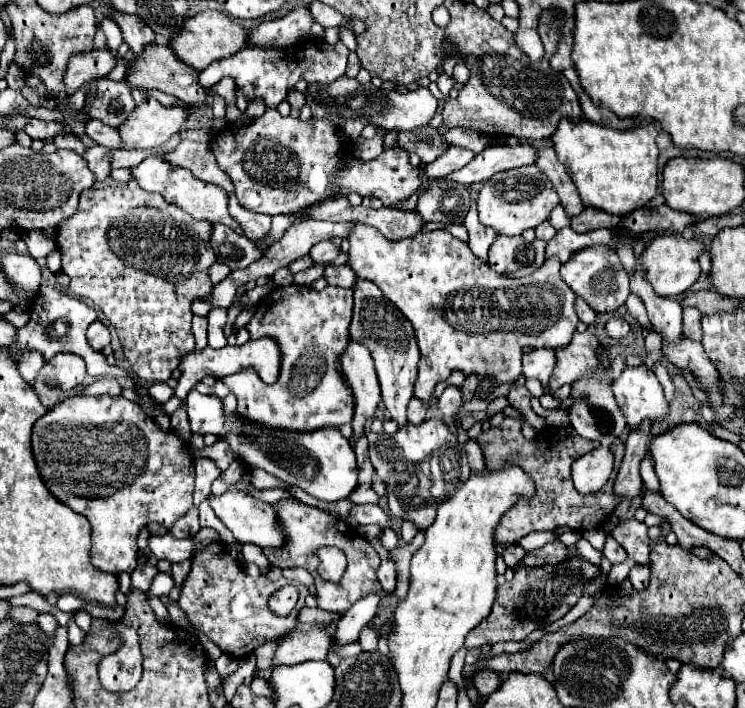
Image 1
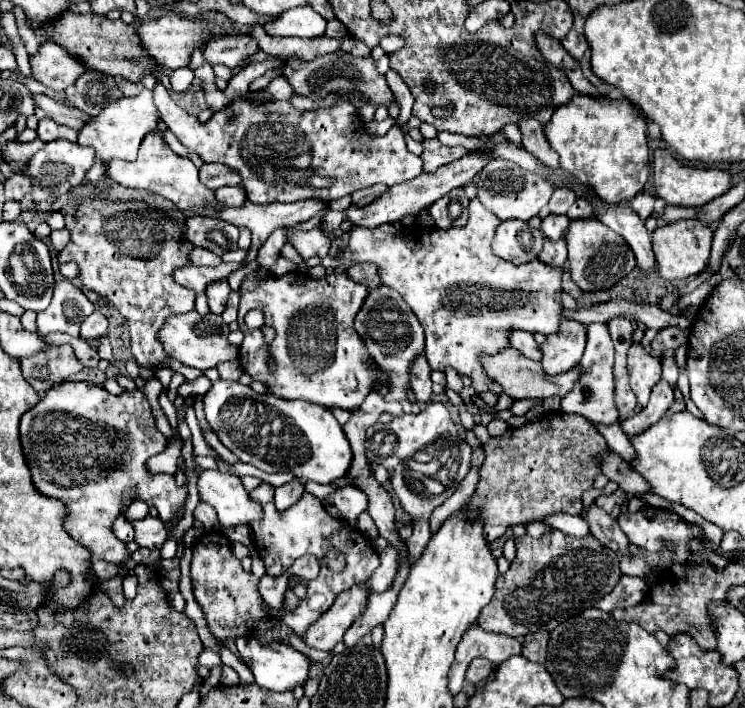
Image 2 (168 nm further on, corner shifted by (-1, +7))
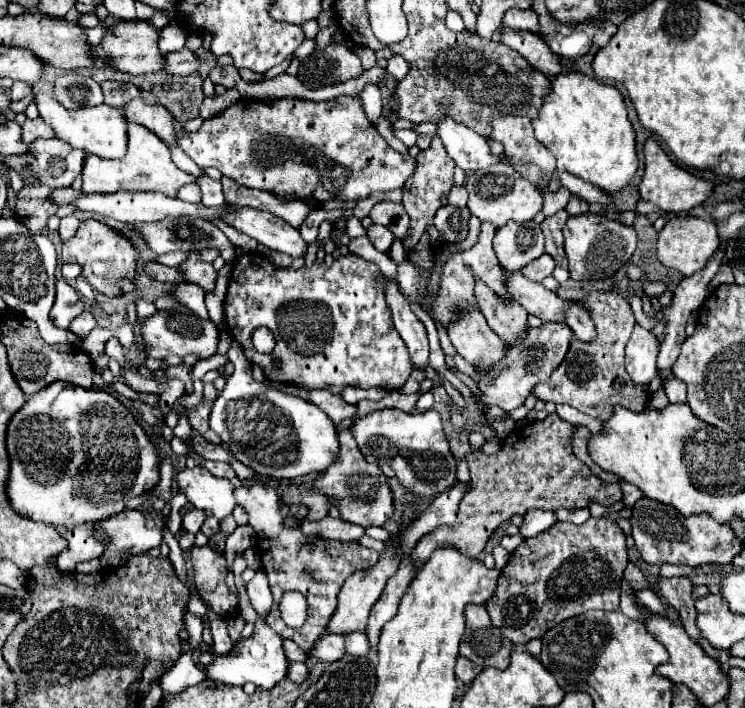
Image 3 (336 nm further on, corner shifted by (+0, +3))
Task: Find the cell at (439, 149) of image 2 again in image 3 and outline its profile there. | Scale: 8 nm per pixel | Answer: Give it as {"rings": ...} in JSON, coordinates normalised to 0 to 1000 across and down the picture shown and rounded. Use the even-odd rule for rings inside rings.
{"rings":[[[584,192],[579,206],[573,212],[562,215],[562,220],[560,220],[560,240],[554,243],[549,257],[544,257],[544,263],[541,263],[541,291],[544,291],[544,299],[552,308],[549,328],[546,328],[549,333],[541,339],[541,350],[546,356],[557,350],[557,345],[562,342],[568,328],[579,331],[579,347],[589,345],[589,328],[581,322],[579,314],[581,314],[584,299],[592,294],[592,285],[589,285],[592,274],[608,266],[608,240],[611,240],[608,223],[603,223],[597,206],[592,206],[592,195]]]}

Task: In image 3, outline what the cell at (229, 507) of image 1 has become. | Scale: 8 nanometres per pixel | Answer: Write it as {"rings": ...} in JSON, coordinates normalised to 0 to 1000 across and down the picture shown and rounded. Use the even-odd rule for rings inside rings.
{"rings":[[[248,661],[238,669],[238,684],[251,695],[251,706],[267,718],[289,729],[291,734],[302,734],[313,726],[315,709],[315,686],[305,675],[291,675],[275,661]]]}

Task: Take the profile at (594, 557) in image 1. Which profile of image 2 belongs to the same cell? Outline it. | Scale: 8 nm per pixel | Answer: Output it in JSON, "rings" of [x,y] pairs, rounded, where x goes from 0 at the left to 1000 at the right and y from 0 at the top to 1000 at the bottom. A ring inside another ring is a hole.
{"rings":[[[741,726],[738,732],[733,732],[730,740],[744,746],[744,749],[752,749],[752,751],[757,751],[762,757],[770,757],[770,760],[784,760],[789,754],[789,740],[779,729]]]}

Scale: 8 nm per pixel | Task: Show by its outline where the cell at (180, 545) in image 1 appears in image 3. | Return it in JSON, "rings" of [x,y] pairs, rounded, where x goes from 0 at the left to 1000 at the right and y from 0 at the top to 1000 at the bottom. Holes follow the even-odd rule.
{"rings":[[[165,720],[138,737],[130,737],[128,746],[149,760],[141,782],[136,785],[138,799],[154,799],[165,782],[192,782],[211,774],[219,766],[221,732],[208,723]]]}

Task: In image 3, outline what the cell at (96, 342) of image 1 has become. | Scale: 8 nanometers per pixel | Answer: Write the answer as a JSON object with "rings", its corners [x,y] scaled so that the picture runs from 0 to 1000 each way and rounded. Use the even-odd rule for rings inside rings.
{"rings":[[[111,441],[111,444],[106,444],[106,446],[98,452],[98,458],[93,460],[93,466],[95,466],[98,472],[103,472],[106,477],[114,477],[128,460],[130,460],[128,446],[125,446],[122,441]]]}

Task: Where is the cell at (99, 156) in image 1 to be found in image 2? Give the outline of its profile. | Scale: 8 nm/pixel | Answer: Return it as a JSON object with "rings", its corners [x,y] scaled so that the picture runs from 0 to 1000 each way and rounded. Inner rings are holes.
{"rings":[[[191,127],[180,138],[161,138],[158,144],[148,144],[148,150],[142,150],[142,155],[137,155],[137,161],[123,164],[110,178],[110,184],[105,184],[105,203],[107,206],[126,206],[129,220],[137,229],[148,229],[150,223],[180,226],[185,218],[185,206],[188,206],[191,195],[199,186],[212,184],[209,169],[212,169],[212,155],[207,150],[204,130]]]}

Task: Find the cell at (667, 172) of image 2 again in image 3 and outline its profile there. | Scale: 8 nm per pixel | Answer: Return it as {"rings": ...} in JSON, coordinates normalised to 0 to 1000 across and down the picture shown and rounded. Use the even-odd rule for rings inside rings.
{"rings":[[[877,195],[866,201],[866,246],[858,260],[858,274],[863,282],[877,285],[890,299],[911,302],[911,299],[925,299],[928,294],[944,288],[954,277],[954,271],[957,271],[957,260],[952,254],[936,251],[922,240],[911,237],[906,229],[901,229],[901,223],[895,223],[895,218]]]}

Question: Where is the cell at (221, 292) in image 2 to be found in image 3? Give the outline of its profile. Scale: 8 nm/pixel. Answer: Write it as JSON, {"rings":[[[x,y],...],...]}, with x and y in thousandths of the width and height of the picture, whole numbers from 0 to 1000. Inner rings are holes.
{"rings":[[[262,353],[254,356],[254,367],[243,373],[243,381],[248,381],[248,393],[254,393],[256,398],[267,401],[275,412],[286,412],[289,410],[291,381],[283,373],[264,367],[264,356]]]}

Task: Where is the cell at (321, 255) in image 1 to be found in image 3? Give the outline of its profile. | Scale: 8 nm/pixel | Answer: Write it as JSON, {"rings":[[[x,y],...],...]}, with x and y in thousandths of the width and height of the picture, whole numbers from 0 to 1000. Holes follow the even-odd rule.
{"rings":[[[313,288],[299,311],[364,353],[383,356],[391,364],[407,364],[412,359],[412,342],[404,336],[401,325],[361,299]]]}

